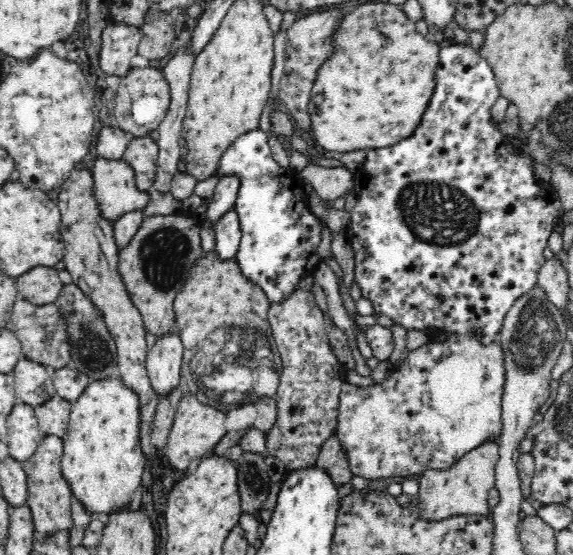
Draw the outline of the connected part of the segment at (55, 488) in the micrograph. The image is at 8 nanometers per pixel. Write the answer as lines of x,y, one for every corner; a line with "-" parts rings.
45,435
43,443
30,459
22,463
27,475
27,505
31,509
33,525
38,533
53,534
73,528
71,517
72,490
61,472
63,439
55,435

